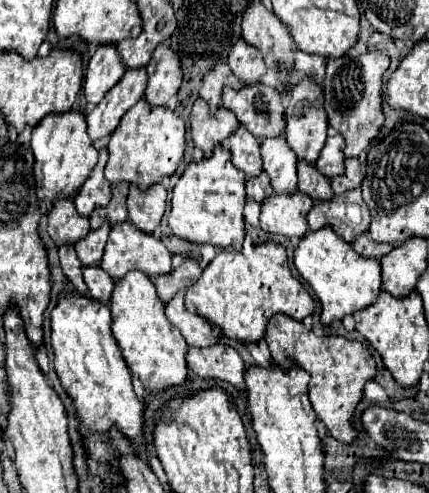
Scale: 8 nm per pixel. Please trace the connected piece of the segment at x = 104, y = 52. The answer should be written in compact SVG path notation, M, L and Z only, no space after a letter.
M101 45L89 59L83 93L89 105L97 105L105 93L123 77L125 65L115 45Z

